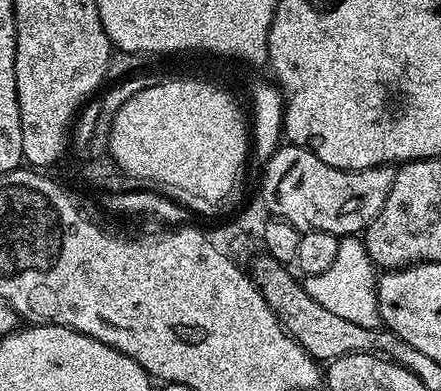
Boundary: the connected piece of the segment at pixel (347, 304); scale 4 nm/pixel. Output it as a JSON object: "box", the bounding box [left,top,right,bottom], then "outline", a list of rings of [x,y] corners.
{"box":[303,234,382,329],"outline":[[[354,234],[340,237],[331,266],[321,274],[306,277],[303,283],[311,298],[326,307],[331,314],[365,329],[378,329],[382,325],[378,308],[378,279],[376,265],[367,254],[364,241]]]}

